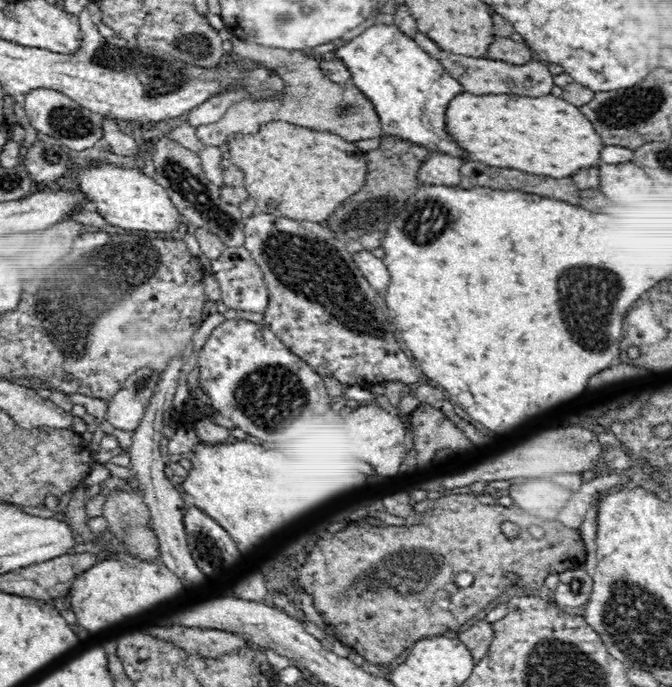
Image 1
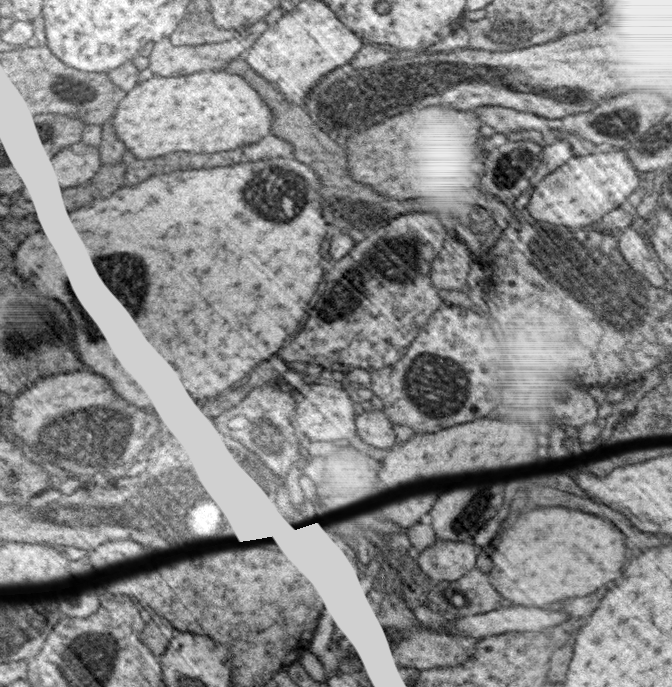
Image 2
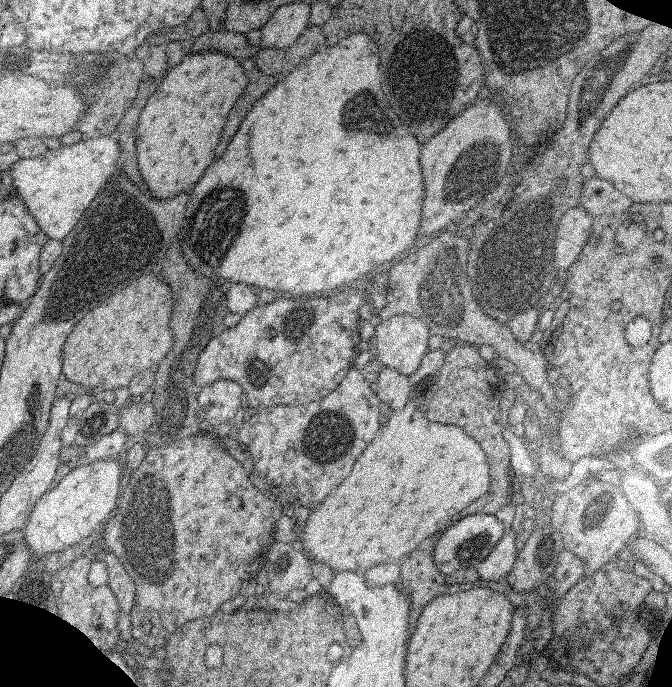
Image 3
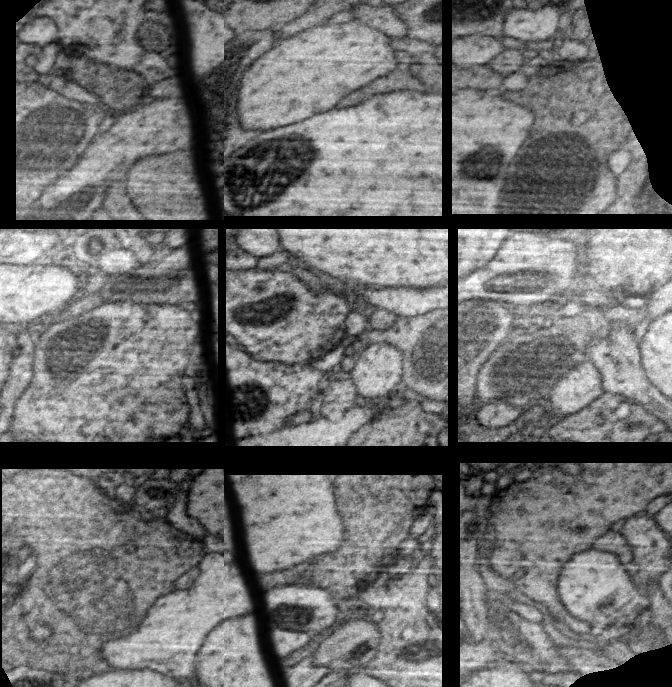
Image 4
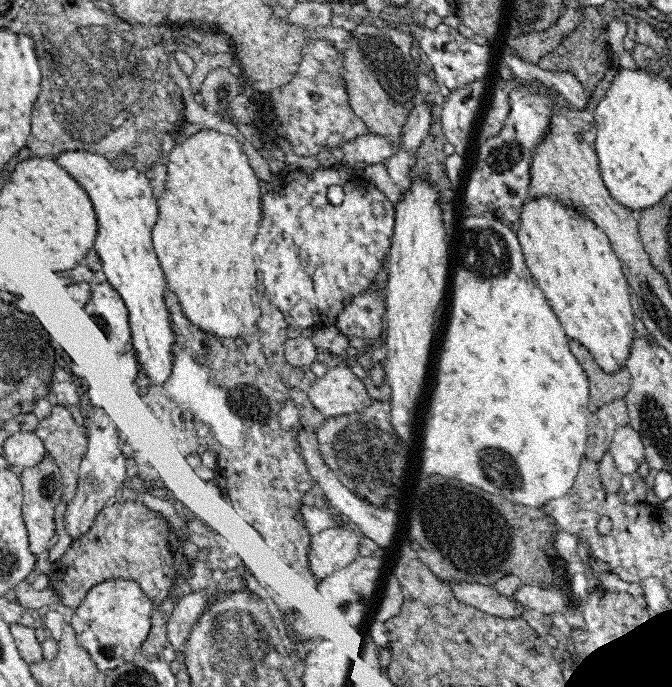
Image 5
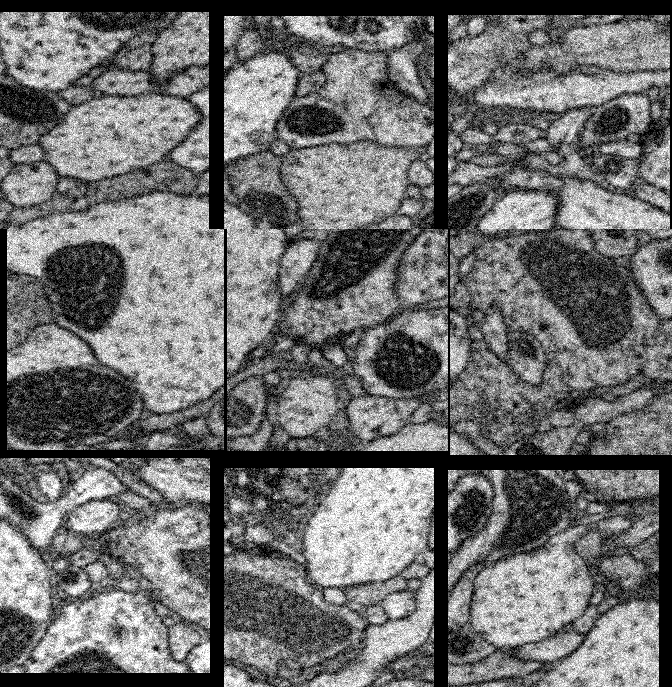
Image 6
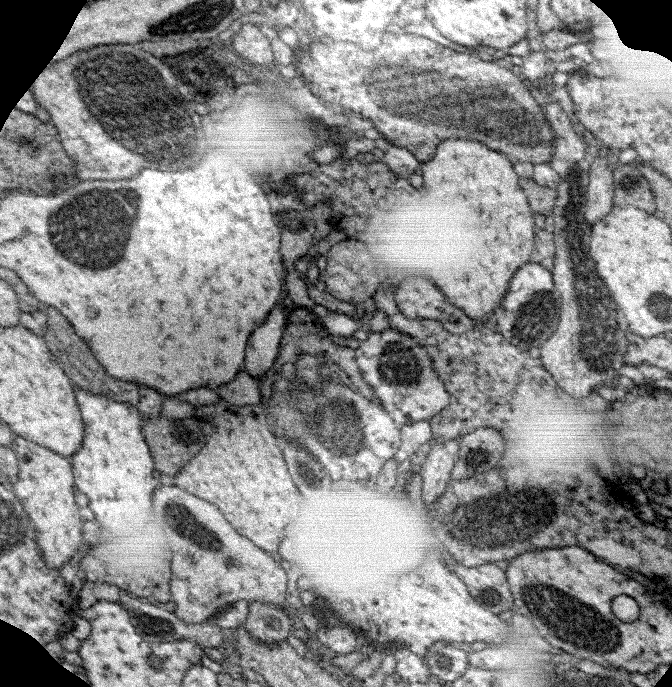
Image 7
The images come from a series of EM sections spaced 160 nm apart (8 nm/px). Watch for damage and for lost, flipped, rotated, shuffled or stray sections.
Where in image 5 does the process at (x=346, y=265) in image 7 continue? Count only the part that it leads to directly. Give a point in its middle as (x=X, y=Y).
(x=338, y=394)

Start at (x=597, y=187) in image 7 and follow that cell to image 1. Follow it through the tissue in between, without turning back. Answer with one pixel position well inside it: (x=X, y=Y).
(x=166, y=505)

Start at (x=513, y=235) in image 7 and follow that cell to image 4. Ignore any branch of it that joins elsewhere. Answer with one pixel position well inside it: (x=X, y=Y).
(x=272, y=515)

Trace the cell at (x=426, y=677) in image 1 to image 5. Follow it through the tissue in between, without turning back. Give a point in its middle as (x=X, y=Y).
(x=113, y=622)

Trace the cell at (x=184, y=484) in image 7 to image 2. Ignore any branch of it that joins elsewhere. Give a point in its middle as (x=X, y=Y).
(x=411, y=157)

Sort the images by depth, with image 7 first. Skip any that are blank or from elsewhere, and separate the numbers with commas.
7, 6, 1, 2, 3, 4, 5

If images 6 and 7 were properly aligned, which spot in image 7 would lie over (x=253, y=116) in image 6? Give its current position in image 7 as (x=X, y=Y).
(x=138, y=499)

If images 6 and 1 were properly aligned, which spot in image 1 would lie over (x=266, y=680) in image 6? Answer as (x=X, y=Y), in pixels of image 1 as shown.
(x=384, y=657)

